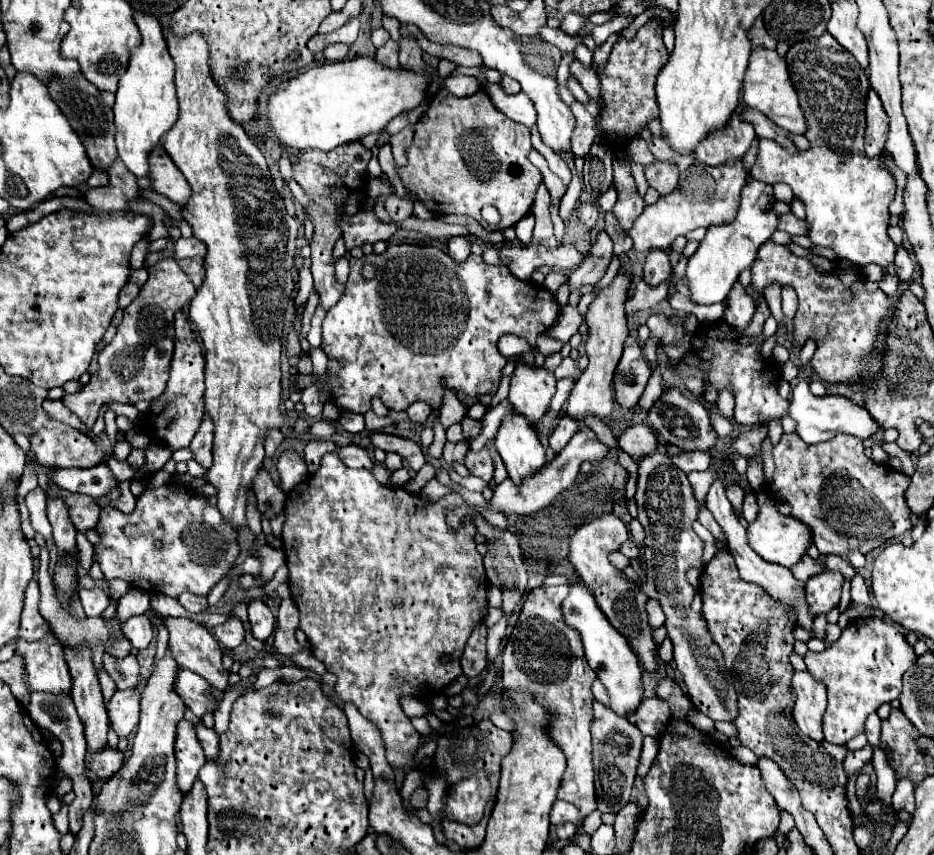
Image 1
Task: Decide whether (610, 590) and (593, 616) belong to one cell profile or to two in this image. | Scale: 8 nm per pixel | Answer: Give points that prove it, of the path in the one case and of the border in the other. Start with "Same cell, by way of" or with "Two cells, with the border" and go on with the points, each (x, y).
Two cells, with the border (579, 583), (585, 584), (590, 588), (590, 592), (595, 596), (595, 601), (601, 608), (601, 611), (607, 616), (611, 625), (618, 629), (626, 639)

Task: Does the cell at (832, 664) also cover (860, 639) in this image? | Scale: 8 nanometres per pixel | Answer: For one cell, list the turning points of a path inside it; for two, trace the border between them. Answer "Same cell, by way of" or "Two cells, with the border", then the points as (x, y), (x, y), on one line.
Same cell, by way of (857, 658)

